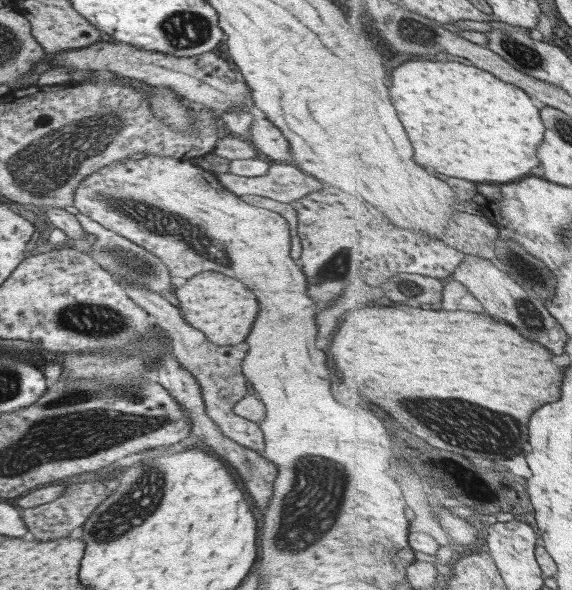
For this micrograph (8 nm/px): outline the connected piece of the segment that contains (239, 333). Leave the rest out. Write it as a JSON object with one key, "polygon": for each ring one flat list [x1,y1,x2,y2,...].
{"polygon":[[204,271,189,277,184,285,172,287,171,291,179,303,179,311,184,321,201,331,210,343,217,346,229,346,244,341,258,311,254,295,244,289,242,283,214,271]]}

